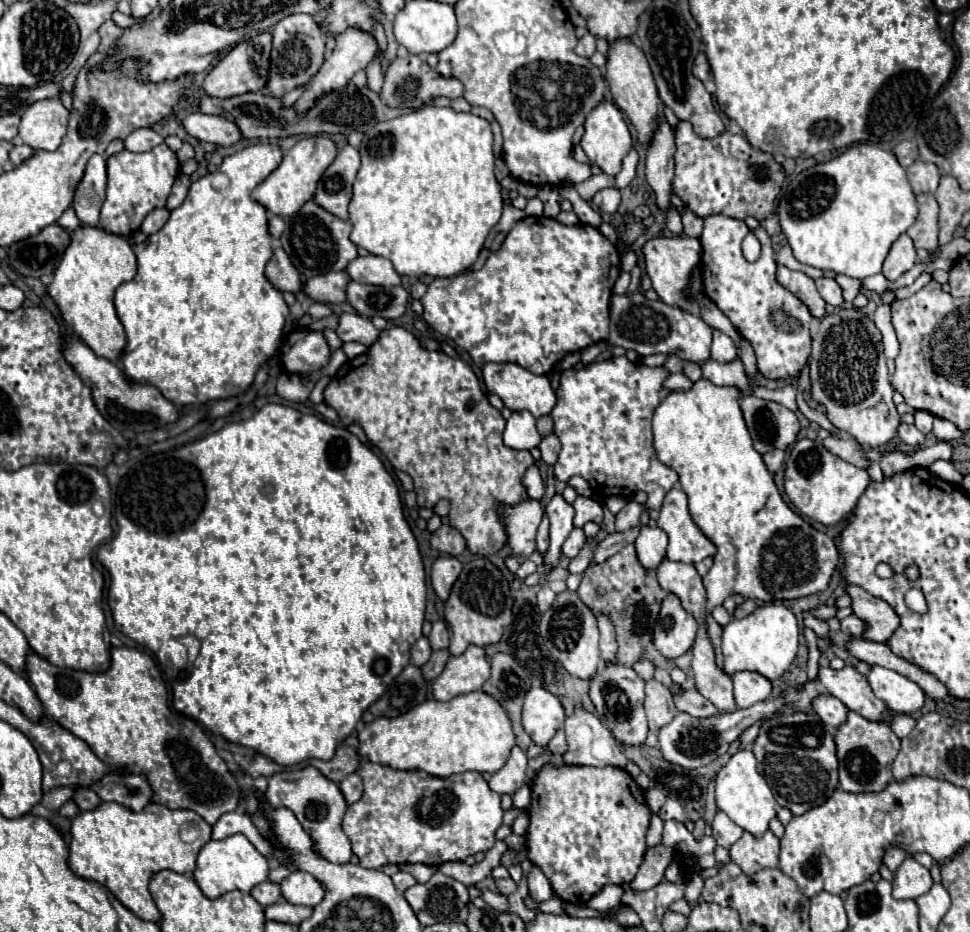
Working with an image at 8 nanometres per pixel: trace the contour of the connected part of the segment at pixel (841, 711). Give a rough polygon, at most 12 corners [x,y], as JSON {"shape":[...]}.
{"shape":[[823,693],[815,713],[823,723],[839,727],[849,709],[837,697]]}

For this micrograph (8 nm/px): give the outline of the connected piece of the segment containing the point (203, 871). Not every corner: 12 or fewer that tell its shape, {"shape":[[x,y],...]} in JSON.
{"shape":[[245,835],[209,841],[193,879],[205,897],[249,893],[269,875]]}

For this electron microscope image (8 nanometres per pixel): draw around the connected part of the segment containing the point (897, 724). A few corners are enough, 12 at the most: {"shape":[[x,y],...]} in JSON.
{"shape":[[889,715],[897,737],[907,737],[915,727],[911,715]]}

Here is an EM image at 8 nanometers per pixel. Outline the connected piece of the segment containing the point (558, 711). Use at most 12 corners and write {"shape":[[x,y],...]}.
{"shape":[[529,689],[523,727],[547,745],[563,727],[563,705],[547,689]]}

